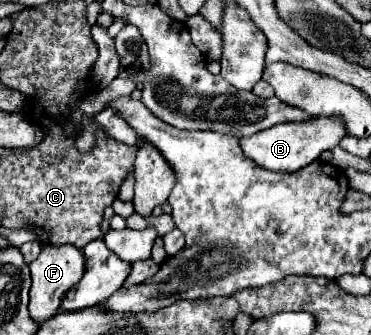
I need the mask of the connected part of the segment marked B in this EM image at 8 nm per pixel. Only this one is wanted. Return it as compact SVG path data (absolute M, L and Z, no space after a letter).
M313 116L311 120L305 122L291 122L291 124L279 124L275 128L267 128L255 136L247 136L239 140L239 144L243 152L261 168L275 172L295 172L317 160L321 152L333 150L345 134L347 128L343 128L343 120L335 120L335 116L325 116L325 118Z

